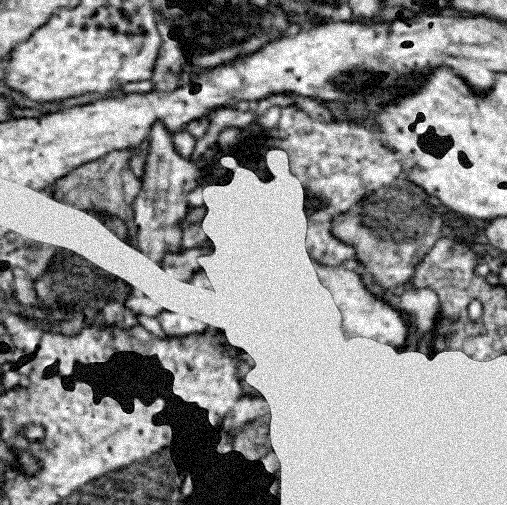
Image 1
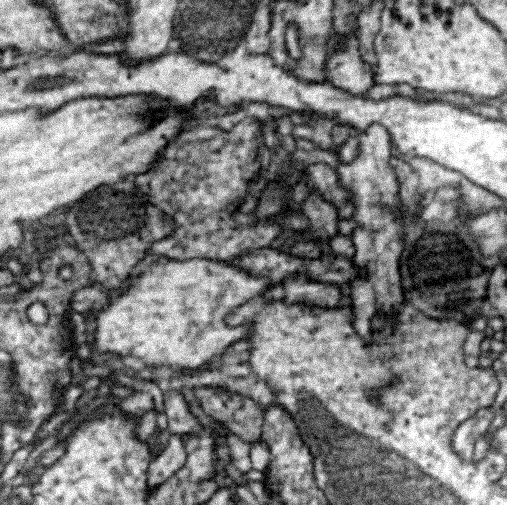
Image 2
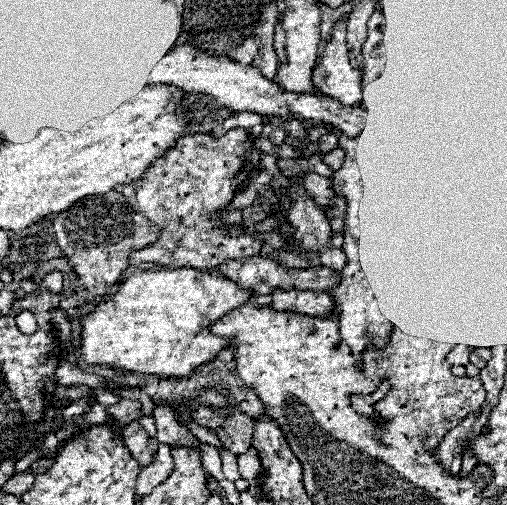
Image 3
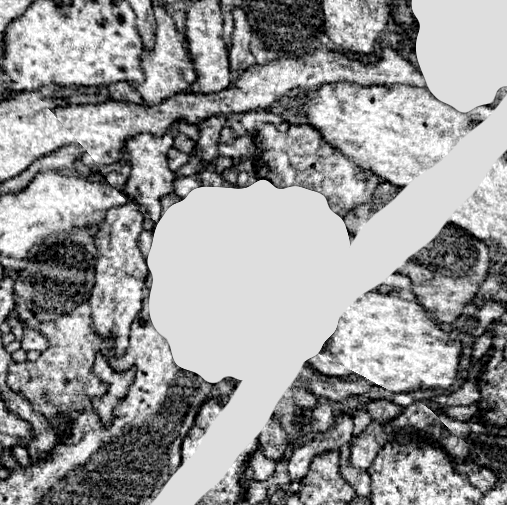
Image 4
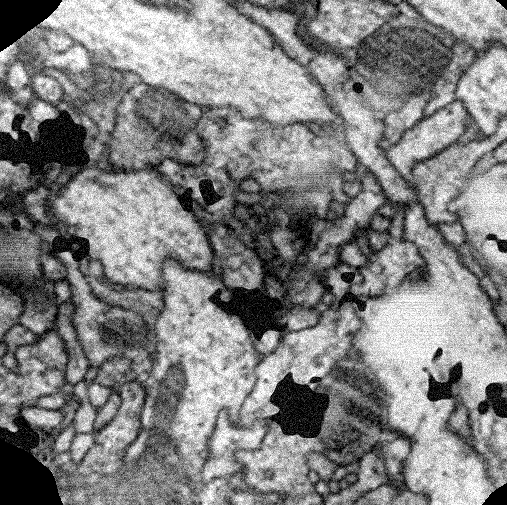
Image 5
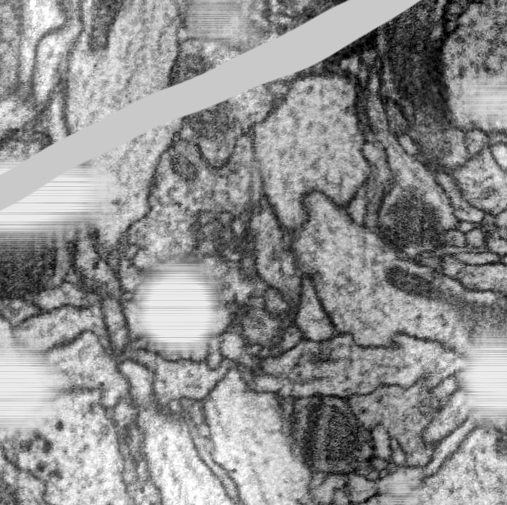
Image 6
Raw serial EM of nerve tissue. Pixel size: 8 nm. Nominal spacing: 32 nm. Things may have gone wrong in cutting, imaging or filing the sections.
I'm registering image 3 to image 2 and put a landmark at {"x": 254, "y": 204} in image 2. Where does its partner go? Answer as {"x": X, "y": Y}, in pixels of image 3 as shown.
{"x": 243, "y": 214}

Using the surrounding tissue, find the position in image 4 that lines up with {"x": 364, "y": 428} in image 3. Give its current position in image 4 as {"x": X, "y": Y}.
{"x": 119, "y": 409}

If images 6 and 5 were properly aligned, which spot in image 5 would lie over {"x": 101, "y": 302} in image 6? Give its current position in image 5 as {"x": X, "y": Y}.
{"x": 381, "y": 153}

